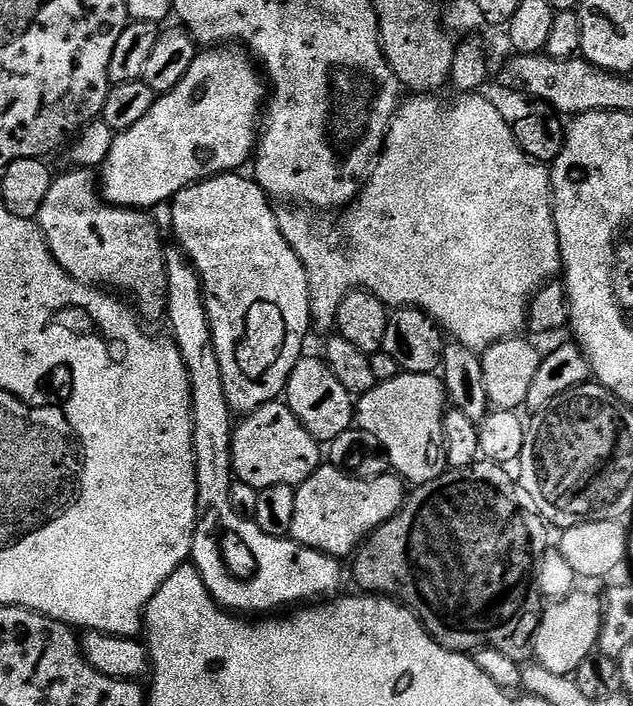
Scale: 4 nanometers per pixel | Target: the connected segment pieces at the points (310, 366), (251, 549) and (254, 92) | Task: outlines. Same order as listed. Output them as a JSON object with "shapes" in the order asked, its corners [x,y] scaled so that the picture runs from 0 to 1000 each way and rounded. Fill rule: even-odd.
{"shapes":[[[[476,507],[471,511],[455,537],[452,571],[477,598],[480,608],[502,626],[532,623],[542,612],[558,605],[559,562],[547,552],[547,547],[540,547],[540,541],[534,541],[534,535],[528,535],[510,508]]],[[[278,348],[261,350],[259,354],[259,381],[262,382],[262,394],[265,395],[265,418],[262,421],[262,455],[272,463],[269,480],[278,489],[278,494],[284,497],[284,506],[291,514],[291,521],[297,525],[297,540],[300,541],[300,552],[303,554],[303,630],[306,632],[306,649],[310,650],[310,681],[313,683],[313,717],[310,718],[310,749],[306,751],[306,762],[303,763],[303,786],[302,797],[313,807],[313,813],[319,819],[319,824],[325,830],[325,836],[341,848],[343,856],[349,861],[368,870],[436,870],[444,864],[460,863],[463,858],[479,857],[482,853],[499,853],[507,847],[524,847],[539,837],[537,826],[542,824],[543,816],[547,822],[547,810],[537,806],[539,795],[529,788],[517,788],[513,782],[504,782],[494,776],[477,773],[471,766],[460,762],[438,762],[420,756],[403,737],[390,737],[389,734],[376,734],[376,728],[370,728],[370,722],[363,717],[363,688],[370,678],[367,667],[367,615],[370,610],[370,585],[363,581],[357,569],[357,552],[351,547],[351,518],[344,518],[344,501],[338,496],[338,484],[335,483],[335,459],[329,455],[325,445],[325,428],[322,426],[322,412],[316,404],[316,390],[310,387],[310,378],[303,370],[291,361],[289,356]]],[[[360,59],[352,65],[329,65],[311,72],[286,115],[265,130],[248,135],[237,156],[224,161],[205,184],[179,191],[167,229],[155,244],[161,282],[182,295],[242,297],[251,289],[264,290],[276,283],[302,261],[384,239],[379,237],[400,225],[404,169],[409,164],[412,169],[419,147],[420,113],[390,68],[373,59]]]]}

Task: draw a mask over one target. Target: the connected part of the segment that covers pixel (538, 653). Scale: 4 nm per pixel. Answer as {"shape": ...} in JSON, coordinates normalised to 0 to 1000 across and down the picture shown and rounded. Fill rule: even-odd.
{"shape":[[[912,836],[893,850],[867,854],[858,863],[853,885],[844,902],[845,939],[863,943],[869,955],[904,958],[919,943],[923,933],[943,922],[951,887],[951,856],[929,839]]]}

